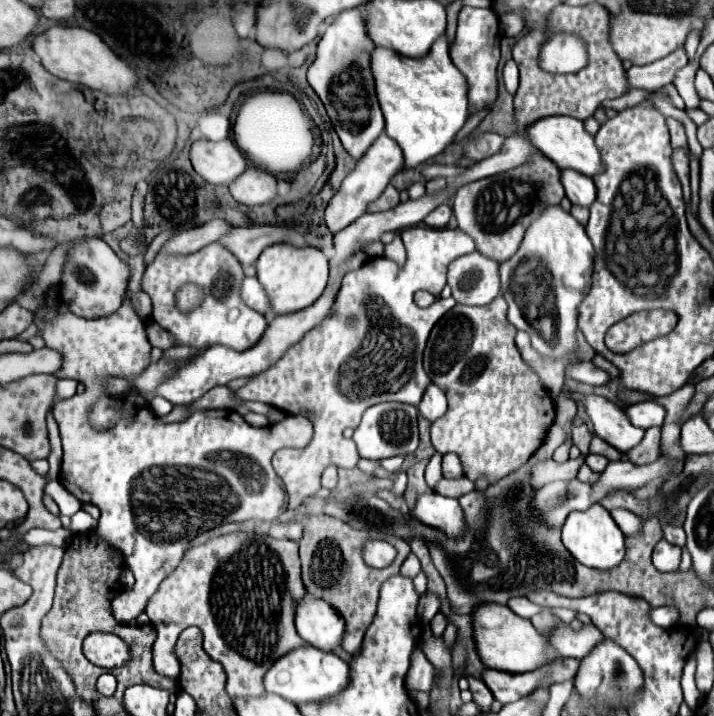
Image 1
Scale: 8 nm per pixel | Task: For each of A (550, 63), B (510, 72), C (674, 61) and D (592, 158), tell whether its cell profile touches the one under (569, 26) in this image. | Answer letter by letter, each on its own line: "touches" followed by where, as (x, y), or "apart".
A: touches (563, 73)
B: touches (518, 75)
C: touches (627, 79)
D: touches (552, 115)

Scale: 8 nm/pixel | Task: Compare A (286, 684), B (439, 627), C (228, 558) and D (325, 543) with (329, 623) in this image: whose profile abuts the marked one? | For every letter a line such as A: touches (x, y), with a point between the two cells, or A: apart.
A: touches (319, 648)
B: apart
C: touches (293, 619)
D: touches (335, 610)

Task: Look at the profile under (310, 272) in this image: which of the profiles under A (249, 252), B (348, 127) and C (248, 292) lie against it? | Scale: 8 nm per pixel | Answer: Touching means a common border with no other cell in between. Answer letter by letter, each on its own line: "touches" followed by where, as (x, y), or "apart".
A: touches (263, 250)
B: apart
C: touches (267, 295)

